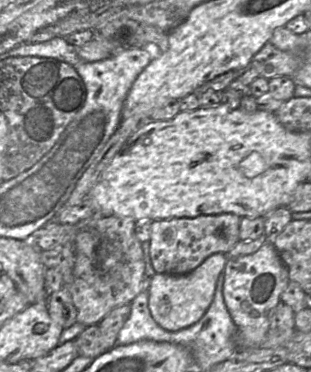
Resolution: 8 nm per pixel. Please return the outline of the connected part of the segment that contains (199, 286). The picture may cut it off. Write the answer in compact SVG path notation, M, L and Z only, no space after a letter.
M215 253L187 274L156 273L148 289L148 306L156 323L167 331L179 331L199 321L211 305L218 277L224 270L228 255Z

